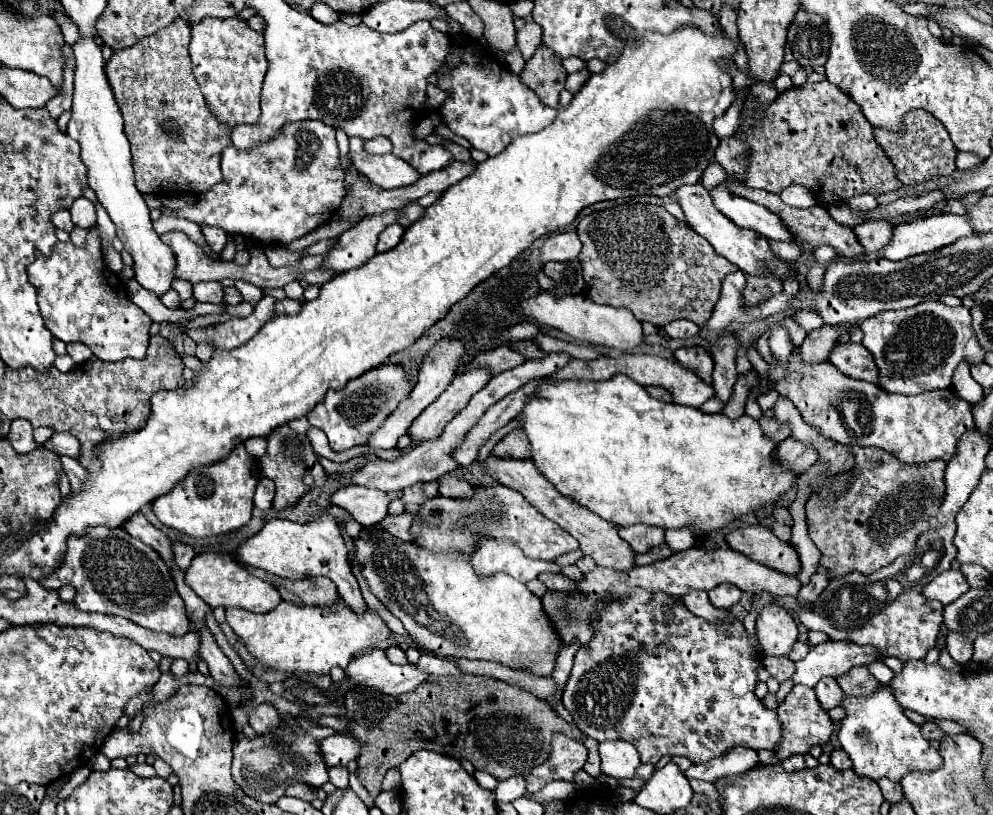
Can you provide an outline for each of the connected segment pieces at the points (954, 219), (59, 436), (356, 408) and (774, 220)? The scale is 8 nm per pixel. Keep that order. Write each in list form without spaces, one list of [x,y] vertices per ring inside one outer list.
[[[938,214],[930,218],[920,218],[908,224],[894,228],[890,242],[880,250],[880,256],[886,260],[902,260],[914,254],[932,252],[942,246],[956,242],[962,236],[976,234],[966,216],[956,214]]]
[[[54,432],[54,436],[44,446],[48,450],[54,450],[56,454],[64,454],[70,458],[78,458],[80,454],[80,442],[70,432]]]
[[[382,364],[378,368],[372,368],[364,372],[364,376],[350,380],[342,392],[330,390],[324,398],[324,402],[316,404],[312,412],[306,414],[312,426],[320,428],[328,440],[330,448],[336,452],[360,446],[368,442],[368,436],[380,428],[380,424],[386,420],[386,416],[408,396],[410,384],[406,378],[406,372],[402,372],[402,366]]]
[[[722,182],[720,186],[716,186],[714,190],[710,190],[710,196],[714,198],[716,208],[728,216],[736,226],[754,230],[762,236],[766,236],[768,240],[778,240],[778,242],[790,242],[790,244],[798,244],[802,248],[802,252],[810,252],[804,244],[800,244],[796,240],[796,236],[792,236],[792,232],[782,224],[782,220],[776,214],[770,214],[770,210],[766,210],[760,204],[754,204],[746,198],[738,198],[734,196],[728,188],[726,182]]]

